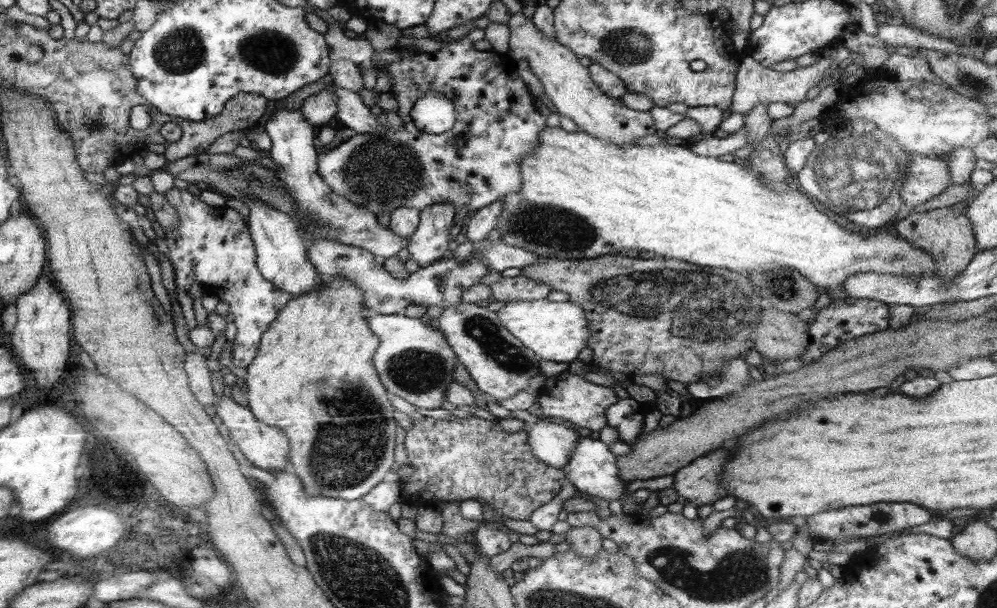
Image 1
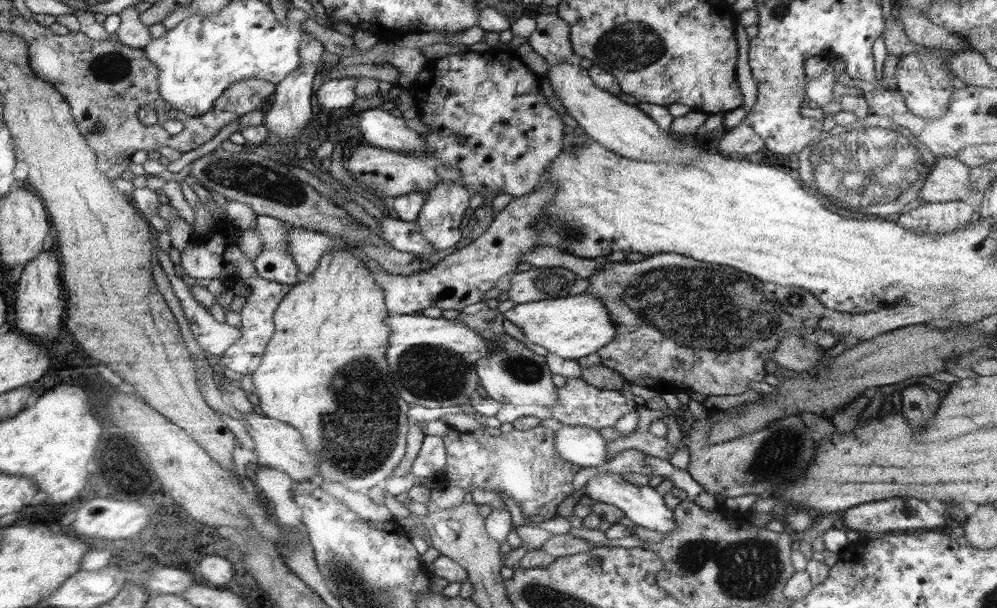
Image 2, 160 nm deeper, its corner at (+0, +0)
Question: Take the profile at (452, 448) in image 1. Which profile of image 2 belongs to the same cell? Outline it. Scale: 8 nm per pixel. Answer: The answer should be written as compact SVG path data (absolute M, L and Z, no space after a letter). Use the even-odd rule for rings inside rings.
M482 426L472 432L460 432L453 429L448 431L448 435L442 437L447 452L447 465L435 476L440 485L460 487L463 488L464 492L469 492L472 488L483 488L497 493L502 491L520 504L523 509L522 513L524 511L532 516L544 516L545 520L556 516L558 506L575 492L572 481L581 466L564 460L558 454L558 451L554 448L555 432L546 428L546 426L536 426L526 431L513 429L499 436L490 435L486 428Z

